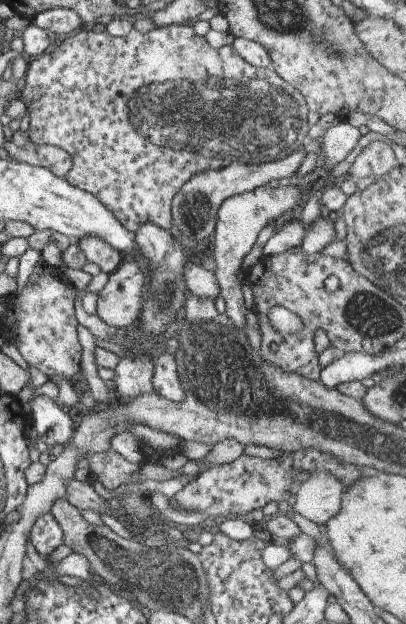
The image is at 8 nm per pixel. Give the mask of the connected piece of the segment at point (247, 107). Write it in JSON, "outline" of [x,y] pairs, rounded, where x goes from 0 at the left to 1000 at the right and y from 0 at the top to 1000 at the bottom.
{"outline":[[[429,38],[404,45],[350,53],[333,46],[300,61],[271,58],[261,48],[236,53],[224,43],[204,43],[187,58],[160,58],[143,79],[128,87],[108,87],[89,93],[67,111],[62,127],[52,133],[49,160],[64,167],[74,189],[69,210],[71,226],[89,237],[108,232],[138,234],[167,244],[177,253],[177,269],[160,284],[170,295],[197,301],[246,321],[268,340],[276,340],[308,365],[328,375],[350,359],[389,359],[394,365],[421,369],[424,321],[448,298],[483,279],[520,272],[547,272],[567,263],[643,263],[714,250],[746,236],[759,226],[759,173],[746,154],[724,139],[712,138],[682,122],[672,109],[618,106],[581,83],[576,74],[552,74],[539,80],[520,77],[507,61],[488,58],[470,38]]]}

